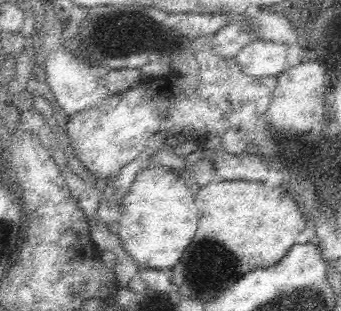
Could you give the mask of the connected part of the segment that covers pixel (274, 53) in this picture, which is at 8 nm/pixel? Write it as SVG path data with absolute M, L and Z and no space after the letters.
M255 40L236 55L236 60L243 73L254 78L280 76L288 67L287 44Z

